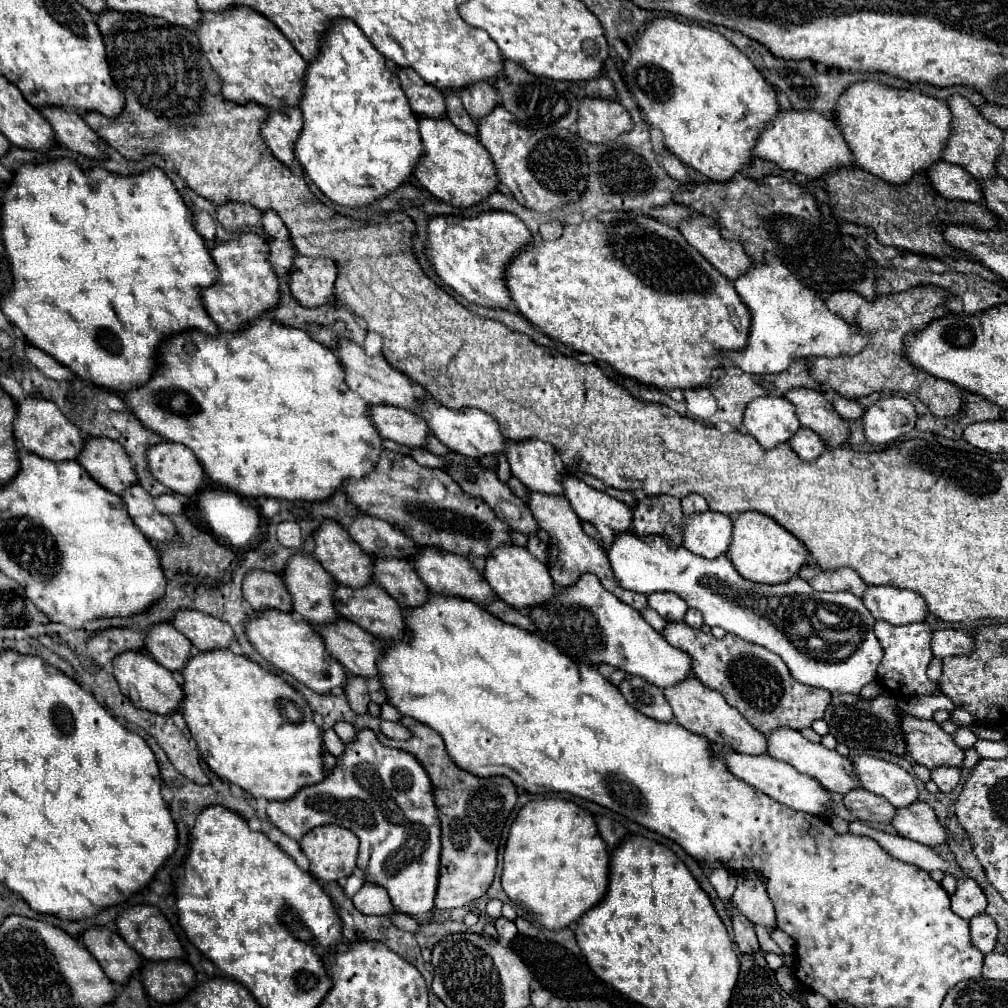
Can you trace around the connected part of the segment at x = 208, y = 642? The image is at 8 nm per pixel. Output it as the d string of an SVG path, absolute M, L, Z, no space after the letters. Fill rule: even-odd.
M180 608L170 624L182 632L196 650L204 652L204 650L214 650L214 648L226 648L228 642L234 640L232 628L230 624L198 612L198 610L190 610L190 608Z

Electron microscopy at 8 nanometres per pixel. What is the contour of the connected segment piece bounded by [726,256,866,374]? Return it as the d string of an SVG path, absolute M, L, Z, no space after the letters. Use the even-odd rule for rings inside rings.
M774 256L766 258L764 264L754 264L744 274L740 274L734 282L734 288L742 302L746 304L750 312L750 334L748 342L742 350L726 352L726 358L742 368L744 372L752 374L776 374L786 370L794 358L814 358L814 356L840 356L840 354L856 354L866 346L866 334L858 330L856 326L848 326L842 318L834 316L818 292L806 288L798 278L792 276L792 272Z

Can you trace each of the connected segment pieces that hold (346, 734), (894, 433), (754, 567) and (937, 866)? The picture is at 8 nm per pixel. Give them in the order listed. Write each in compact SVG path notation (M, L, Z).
M336 722L334 724L334 732L340 736L340 740L344 744L350 742L350 740L354 740L354 736L356 736L356 730L354 730L354 726L350 722Z
M884 398L874 402L862 414L864 438L868 444L888 444L914 428L916 410L904 398Z
M742 512L732 520L732 538L726 554L742 578L760 584L780 584L794 578L808 556L804 544L794 534L760 512Z
M850 822L850 832L854 834L866 834L870 838L876 838L878 844L882 844L882 848L894 856L894 858L900 858L904 862L910 862L926 872L930 870L946 870L950 872L952 876L964 876L964 872L960 870L958 864L948 864L944 862L936 852L932 852L930 846L922 846L914 840L908 840L908 838L902 838L902 836L894 836L894 834L888 834L888 832L882 832L882 830L876 830L876 828L870 828L862 822Z

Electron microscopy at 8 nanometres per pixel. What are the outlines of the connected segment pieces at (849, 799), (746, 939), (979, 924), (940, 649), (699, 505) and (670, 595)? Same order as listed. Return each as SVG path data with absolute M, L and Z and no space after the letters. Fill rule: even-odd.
M854 788L842 796L844 806L862 822L890 822L894 806L882 796L876 796L864 788Z
M730 900L728 902L728 908L732 912L732 928L734 928L734 942L738 944L738 948L746 954L752 954L756 952L760 946L758 946L758 938L756 938L756 932L754 932L754 924L752 920L748 920L744 914L738 912L736 904Z
M980 914L970 920L970 942L982 954L988 954L996 946L996 922L986 914Z
M932 630L932 652L936 658L968 654L972 648L972 634L964 630Z
M688 494L688 496L684 496L682 500L682 510L688 514L688 512L704 512L704 510L708 510L708 504L706 504L706 500L702 498L702 496L698 496L698 494Z
M654 592L648 596L648 606L654 608L666 622L680 622L688 610L684 600L674 592Z

